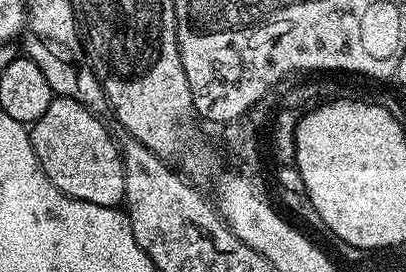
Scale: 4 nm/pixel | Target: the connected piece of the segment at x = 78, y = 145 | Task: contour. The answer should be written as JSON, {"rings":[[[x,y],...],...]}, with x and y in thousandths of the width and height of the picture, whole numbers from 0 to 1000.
{"rings":[[[126,360],[118,401],[108,401],[108,430],[99,430],[71,471],[79,548],[94,581],[94,603],[108,621],[118,665],[138,680],[158,713],[177,732],[217,739],[227,754],[291,761],[305,735],[305,607],[300,566],[291,559],[291,529],[273,471],[249,452],[234,412],[219,408],[175,364]]]}

